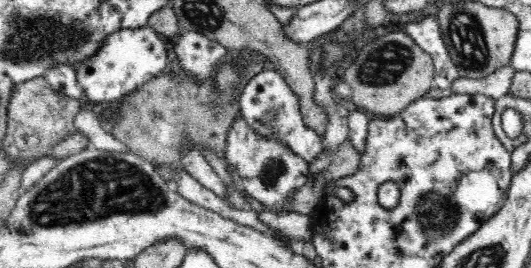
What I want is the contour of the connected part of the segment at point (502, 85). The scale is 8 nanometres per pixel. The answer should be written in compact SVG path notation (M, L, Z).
M505 66L481 79L459 77L451 83L447 94L481 94L496 100L508 94L515 72L513 66Z

